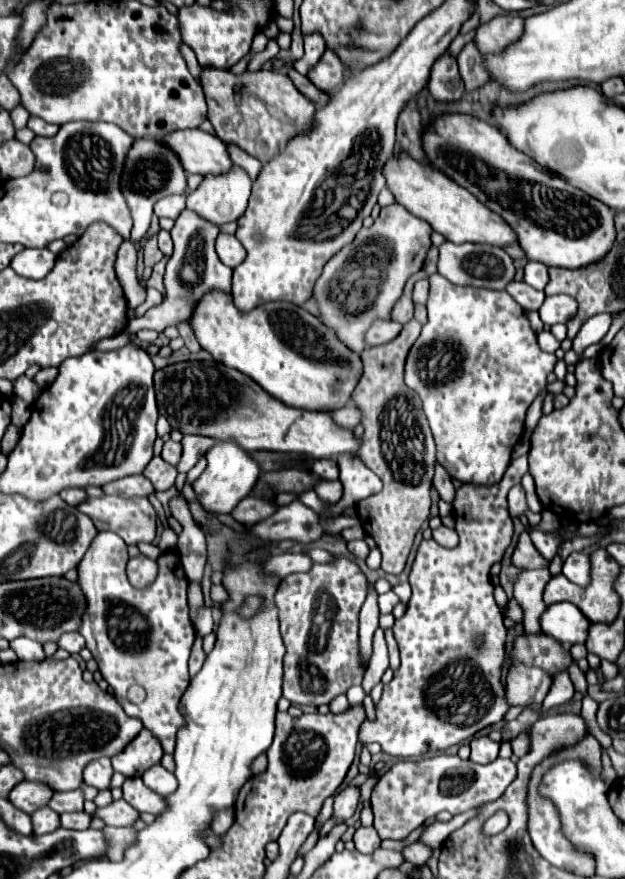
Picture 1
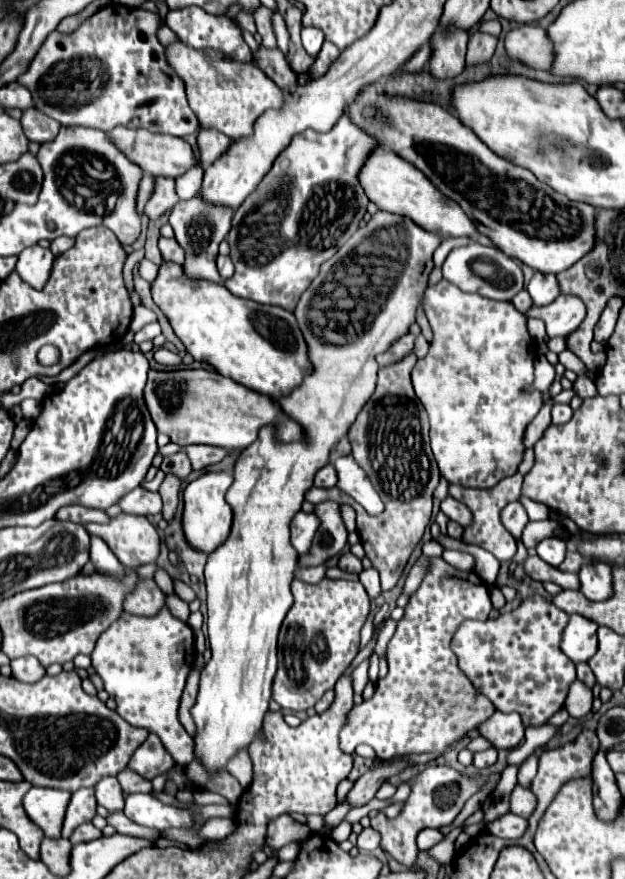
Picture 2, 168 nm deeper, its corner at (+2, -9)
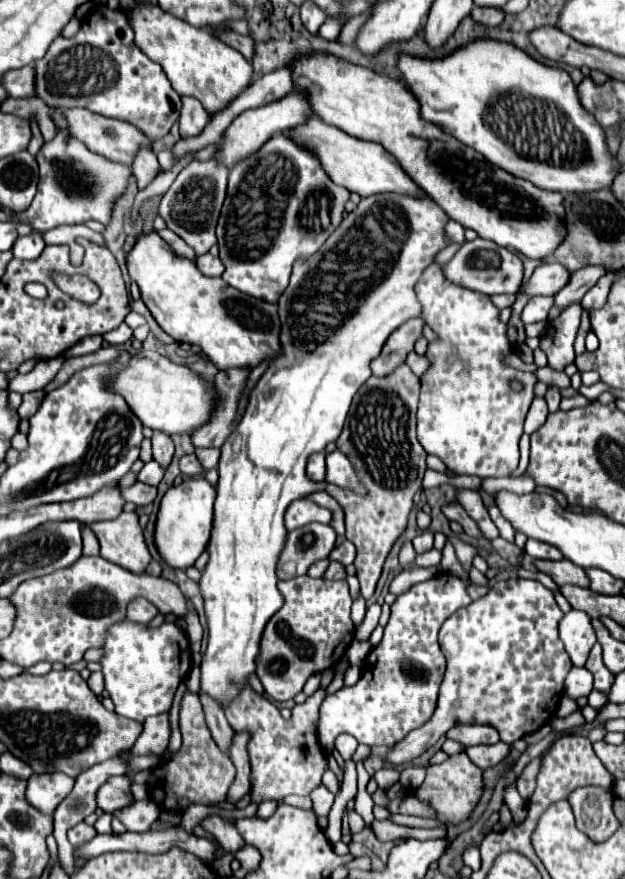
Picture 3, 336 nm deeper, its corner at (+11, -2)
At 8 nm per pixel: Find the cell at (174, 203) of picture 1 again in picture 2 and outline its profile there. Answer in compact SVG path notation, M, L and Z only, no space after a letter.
M154 177L154 193L150 195L150 201L146 203L144 213L150 219L158 219L166 211L170 211L178 201L180 199L174 191L174 181L170 181L170 177Z

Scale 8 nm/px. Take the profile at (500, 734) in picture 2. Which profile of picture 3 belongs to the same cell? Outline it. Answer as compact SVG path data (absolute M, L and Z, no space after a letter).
M457 724L447 734L447 738L453 738L465 746L473 744L497 744L499 732L489 724Z

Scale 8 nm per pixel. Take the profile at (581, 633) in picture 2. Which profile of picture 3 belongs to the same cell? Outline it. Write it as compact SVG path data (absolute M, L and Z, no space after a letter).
M569 610L561 618L559 638L563 640L573 666L583 666L589 656L589 650L597 642L591 618L581 610Z

